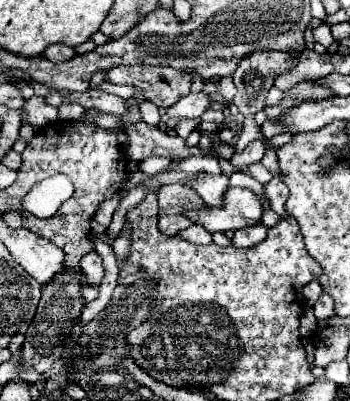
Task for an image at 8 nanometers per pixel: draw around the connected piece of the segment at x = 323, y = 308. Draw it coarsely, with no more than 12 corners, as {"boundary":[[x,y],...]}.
{"boundary":[[322,291],[321,298],[315,304],[317,318],[329,318],[331,300]]}

